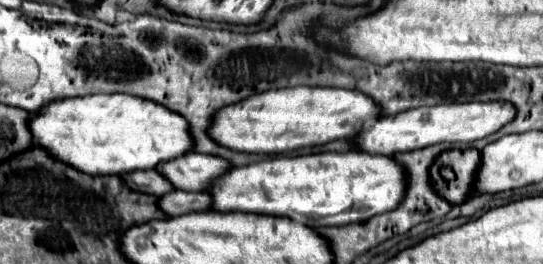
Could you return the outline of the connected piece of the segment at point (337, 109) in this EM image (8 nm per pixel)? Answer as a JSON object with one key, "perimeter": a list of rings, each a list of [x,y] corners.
{"perimeter":[[[295,86],[281,90],[267,90],[247,96],[237,104],[223,106],[211,120],[207,134],[219,146],[247,154],[287,154],[299,148],[327,144],[355,134],[359,128],[375,122],[381,116],[377,104],[353,90],[343,88],[311,88]]]}

